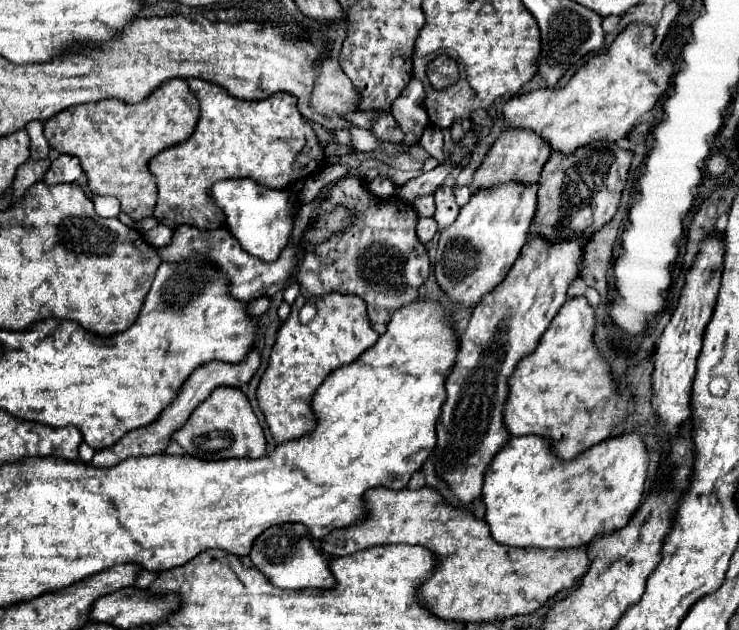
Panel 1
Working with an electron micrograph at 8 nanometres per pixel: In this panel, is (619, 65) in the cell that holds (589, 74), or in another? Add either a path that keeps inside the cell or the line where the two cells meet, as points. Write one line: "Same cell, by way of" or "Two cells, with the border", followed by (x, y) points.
Same cell, by way of (603, 77)

